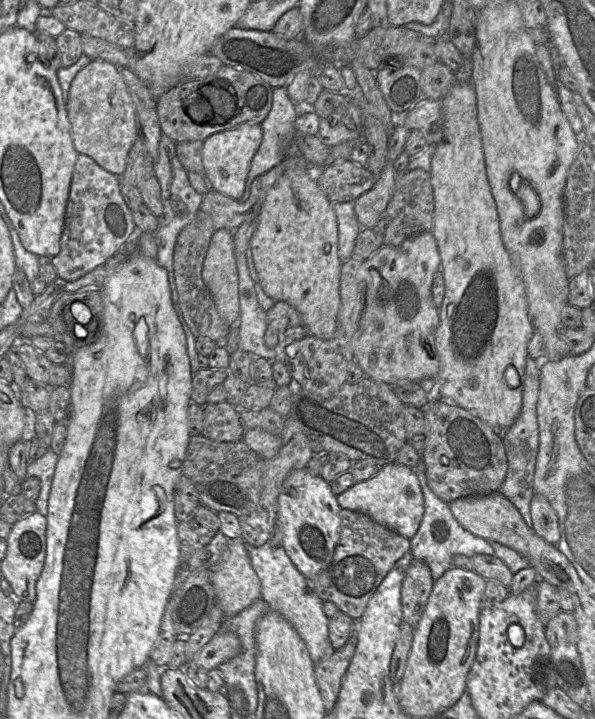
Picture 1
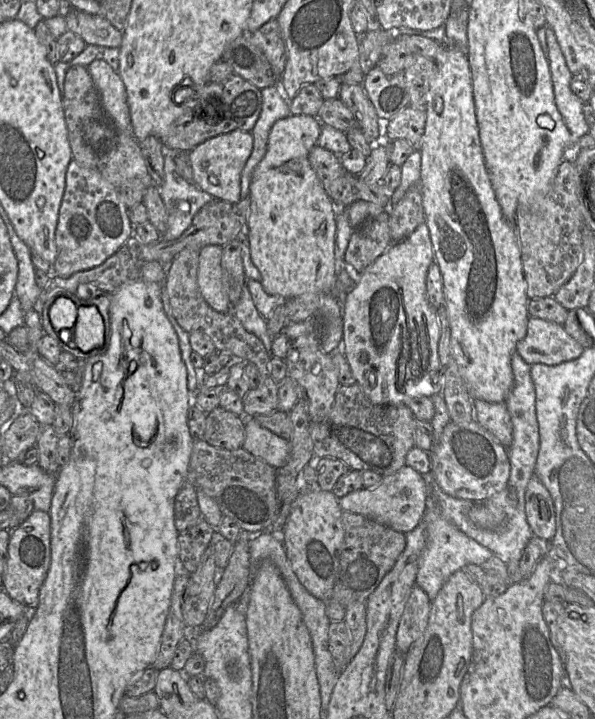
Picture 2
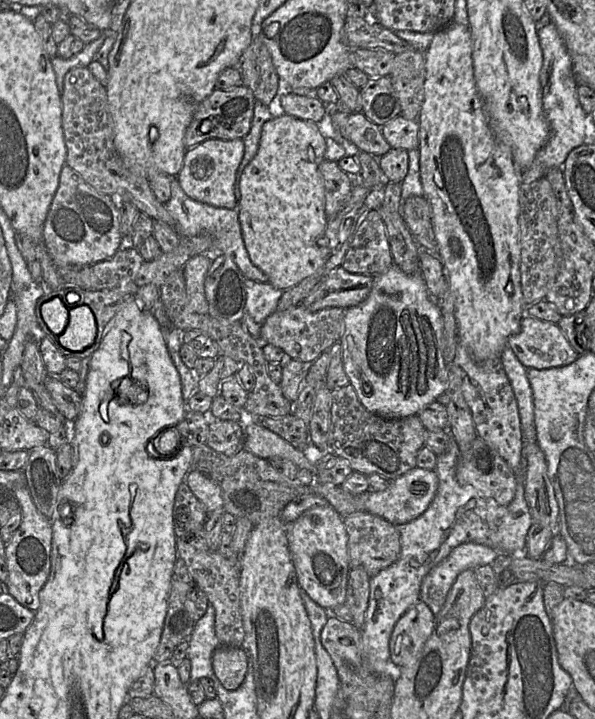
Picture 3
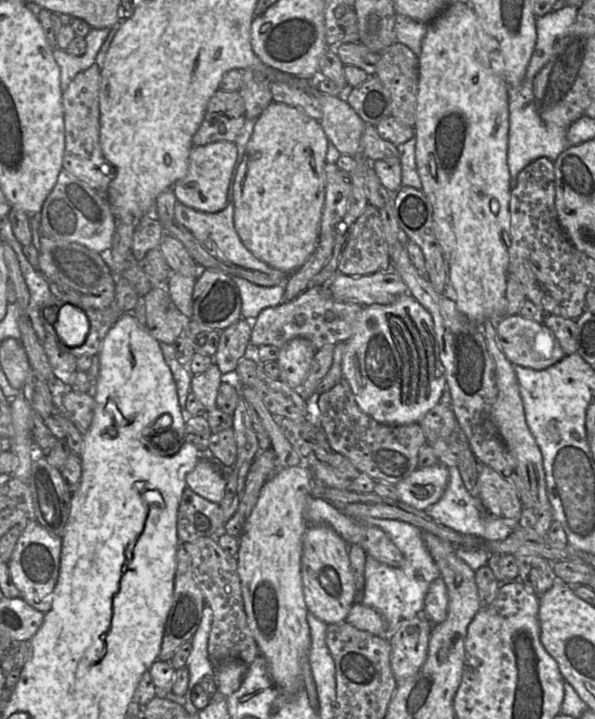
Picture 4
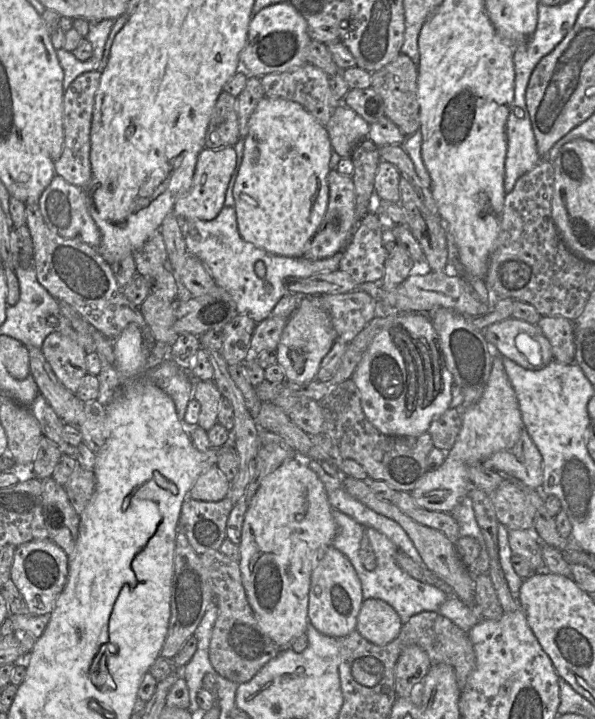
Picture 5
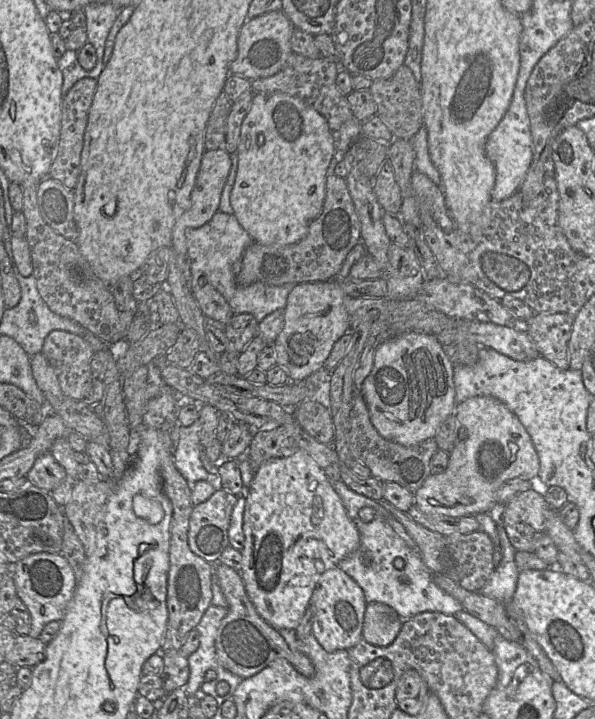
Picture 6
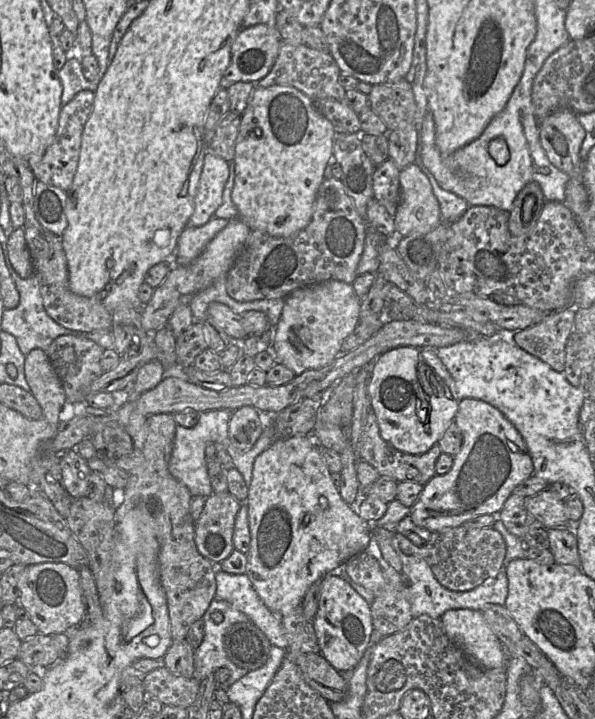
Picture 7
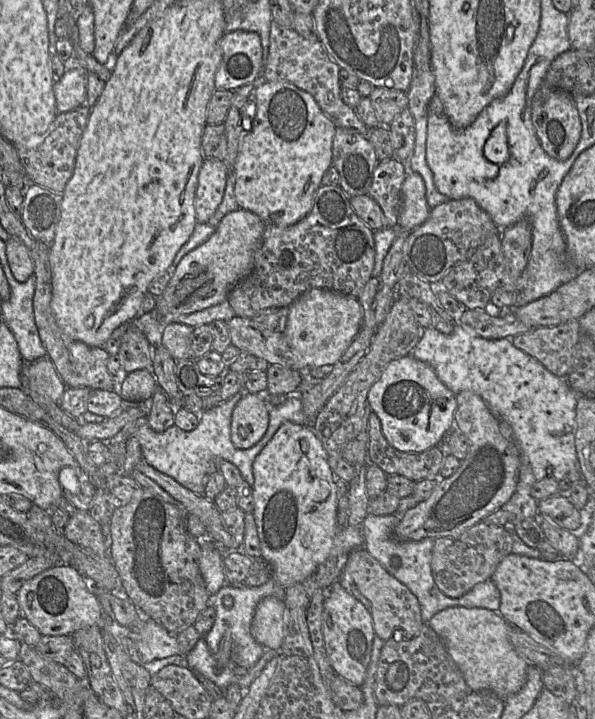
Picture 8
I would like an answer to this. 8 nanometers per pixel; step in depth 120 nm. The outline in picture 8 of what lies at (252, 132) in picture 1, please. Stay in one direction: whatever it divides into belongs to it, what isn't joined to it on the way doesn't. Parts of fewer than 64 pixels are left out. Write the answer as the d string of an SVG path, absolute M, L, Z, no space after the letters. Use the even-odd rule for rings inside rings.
M204 159L199 170L194 207L198 223L207 223L222 202L228 168L219 159Z

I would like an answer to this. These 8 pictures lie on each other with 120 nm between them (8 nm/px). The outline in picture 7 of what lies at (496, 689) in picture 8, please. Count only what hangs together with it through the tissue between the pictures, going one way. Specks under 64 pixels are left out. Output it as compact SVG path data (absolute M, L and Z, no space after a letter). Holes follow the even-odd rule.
M473 609L446 611L440 618L448 636L478 667L505 668L508 660L504 646L486 623L483 613Z

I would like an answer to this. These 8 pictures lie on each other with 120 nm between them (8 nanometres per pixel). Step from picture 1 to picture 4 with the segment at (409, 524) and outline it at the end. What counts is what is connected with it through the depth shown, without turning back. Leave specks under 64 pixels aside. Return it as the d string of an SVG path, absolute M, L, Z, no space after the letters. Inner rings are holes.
M437 463L417 468L395 485L398 499L418 510L426 510L443 496L449 480L448 467Z

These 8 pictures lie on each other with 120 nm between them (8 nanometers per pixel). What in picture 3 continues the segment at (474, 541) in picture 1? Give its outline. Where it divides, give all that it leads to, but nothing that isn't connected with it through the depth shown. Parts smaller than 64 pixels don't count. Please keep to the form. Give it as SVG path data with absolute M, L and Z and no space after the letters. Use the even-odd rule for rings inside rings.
M474 542L456 546L424 576L420 585L420 600L425 602L436 616L457 576L464 570L491 565L497 555L494 549Z

